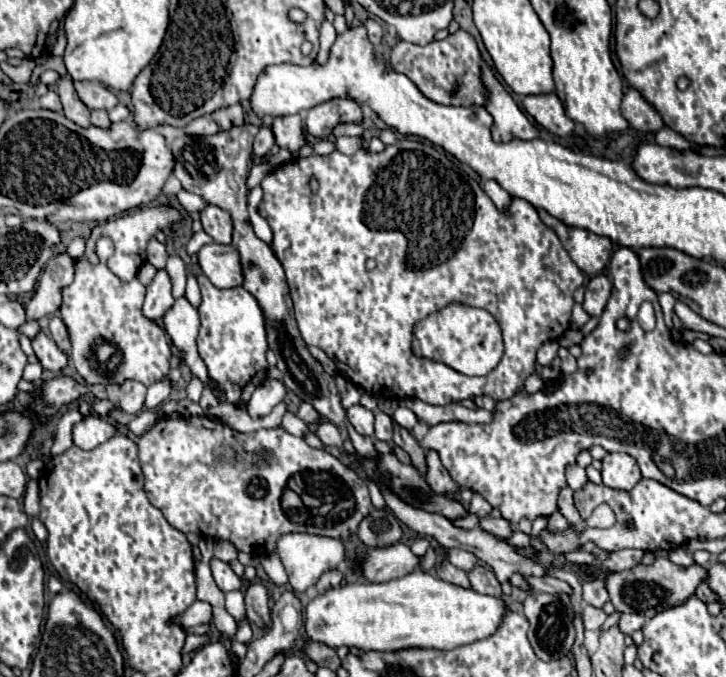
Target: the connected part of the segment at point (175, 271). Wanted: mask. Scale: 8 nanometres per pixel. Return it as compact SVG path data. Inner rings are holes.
M168 257L168 263L166 263L166 271L170 271L170 277L174 279L174 291L172 295L176 299L184 297L184 289L186 289L186 265L180 257Z

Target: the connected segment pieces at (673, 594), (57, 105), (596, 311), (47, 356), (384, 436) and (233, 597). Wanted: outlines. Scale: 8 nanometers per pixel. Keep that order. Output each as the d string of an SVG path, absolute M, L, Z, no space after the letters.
M656 557L654 565L638 565L632 567L630 571L620 571L614 575L608 575L608 593L610 601L614 603L616 611L620 613L640 613L646 619L652 619L656 613L684 605L698 589L702 581L708 579L708 571L700 565L690 565L690 567L680 567L674 565L666 557Z
M50 89L46 95L40 97L40 105L42 105L44 109L50 109L50 111L58 111L58 113L62 113L62 103L60 103L58 95L56 95L52 89Z
M596 275L588 285L586 285L586 299L584 299L584 309L588 315L592 317L600 317L606 303L608 303L608 297L610 297L610 291L612 291L612 283L606 275Z
M38 331L38 335L32 339L32 349L44 365L44 369L58 373L68 365L68 357L56 347L56 343L44 331Z
M376 411L376 433L374 435L380 441L390 441L392 439L392 429L394 429L394 425L392 425L390 415L386 415L384 411Z
M232 591L226 593L226 611L240 623L246 617L246 609L244 609L244 595L242 591Z

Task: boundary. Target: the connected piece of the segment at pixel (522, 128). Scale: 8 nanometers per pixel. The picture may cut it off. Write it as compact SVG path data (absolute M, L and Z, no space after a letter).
M482 67L482 79L488 89L488 113L494 117L494 139L506 141L506 139L534 139L538 137L538 129L528 121L528 117L518 109L516 101L508 95L508 91L502 87L502 83L494 77L494 73L488 67Z

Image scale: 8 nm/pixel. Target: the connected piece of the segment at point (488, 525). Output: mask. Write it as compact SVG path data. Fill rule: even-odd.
M484 517L480 519L480 529L486 531L486 533L492 533L500 539L506 539L512 535L510 531L510 523L506 519L494 519L494 517Z

